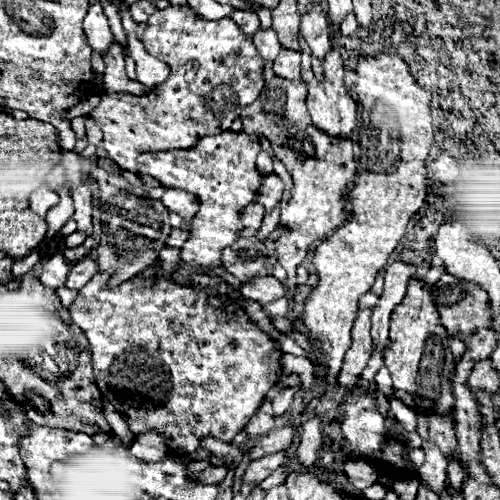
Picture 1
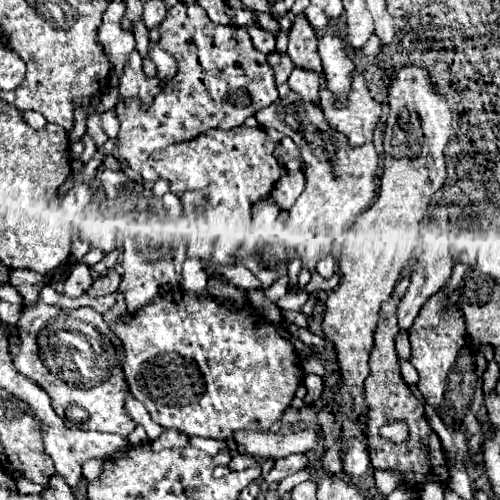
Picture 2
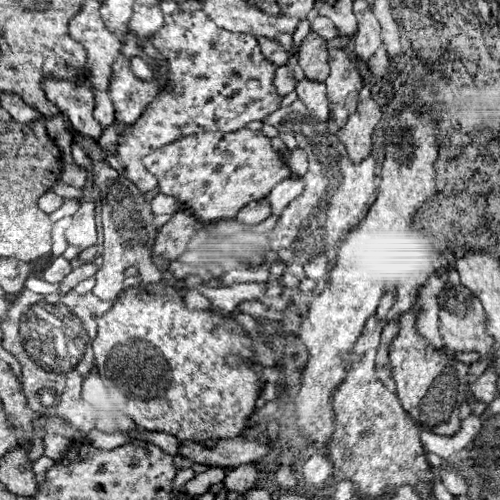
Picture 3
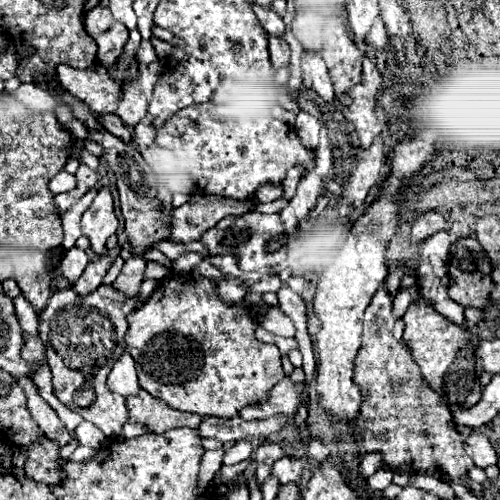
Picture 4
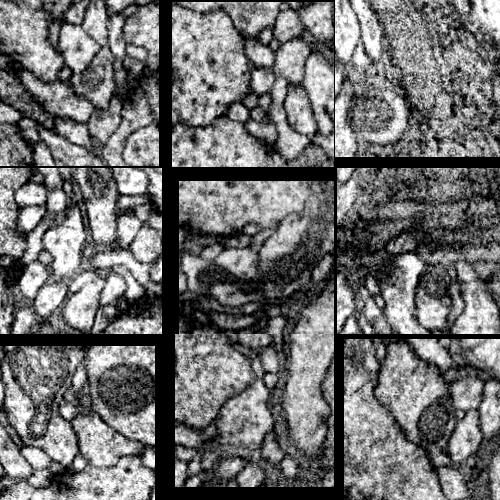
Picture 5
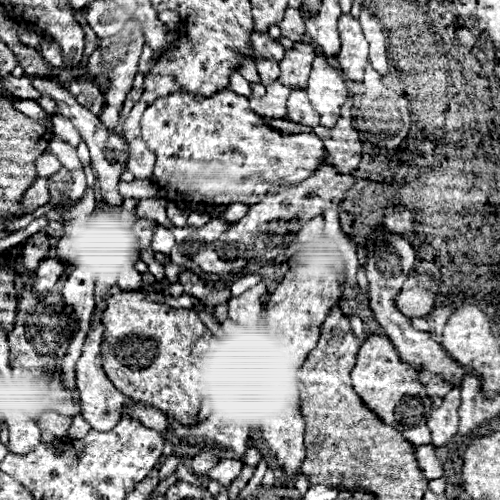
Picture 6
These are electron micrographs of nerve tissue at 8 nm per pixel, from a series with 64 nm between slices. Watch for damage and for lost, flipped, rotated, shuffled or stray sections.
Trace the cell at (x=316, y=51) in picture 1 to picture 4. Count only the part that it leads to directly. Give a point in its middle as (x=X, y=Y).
(x=344, y=59)

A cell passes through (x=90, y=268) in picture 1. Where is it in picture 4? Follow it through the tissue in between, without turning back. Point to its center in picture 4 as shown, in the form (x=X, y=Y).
(x=93, y=277)

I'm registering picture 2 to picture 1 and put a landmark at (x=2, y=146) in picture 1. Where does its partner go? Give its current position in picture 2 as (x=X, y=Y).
(x=15, y=159)

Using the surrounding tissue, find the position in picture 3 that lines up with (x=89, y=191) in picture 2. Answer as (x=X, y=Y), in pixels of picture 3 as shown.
(x=85, y=190)

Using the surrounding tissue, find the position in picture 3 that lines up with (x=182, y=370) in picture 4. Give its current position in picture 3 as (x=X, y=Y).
(x=147, y=383)

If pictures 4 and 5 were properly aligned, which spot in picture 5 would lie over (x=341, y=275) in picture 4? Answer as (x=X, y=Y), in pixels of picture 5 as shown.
(x=324, y=314)

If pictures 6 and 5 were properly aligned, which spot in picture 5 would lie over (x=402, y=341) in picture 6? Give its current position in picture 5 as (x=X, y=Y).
(x=421, y=354)

